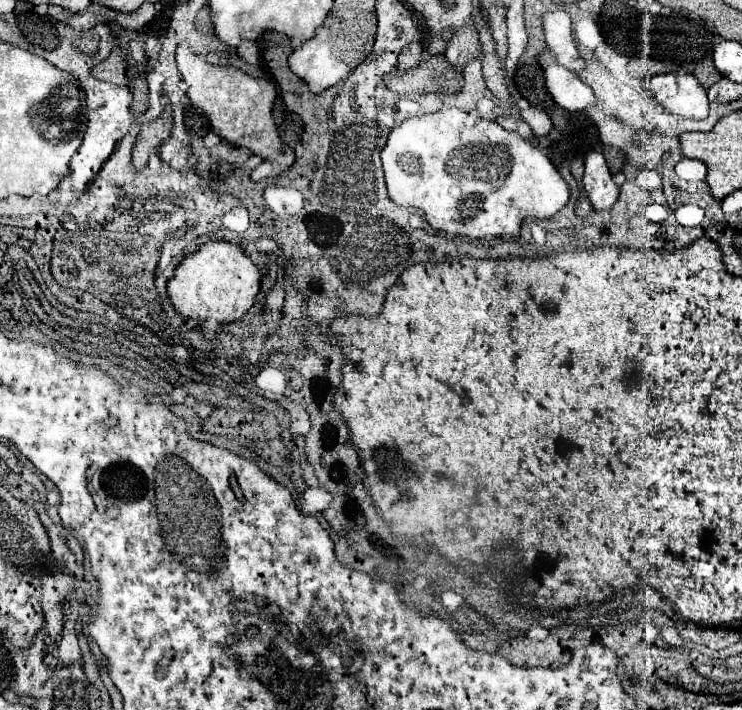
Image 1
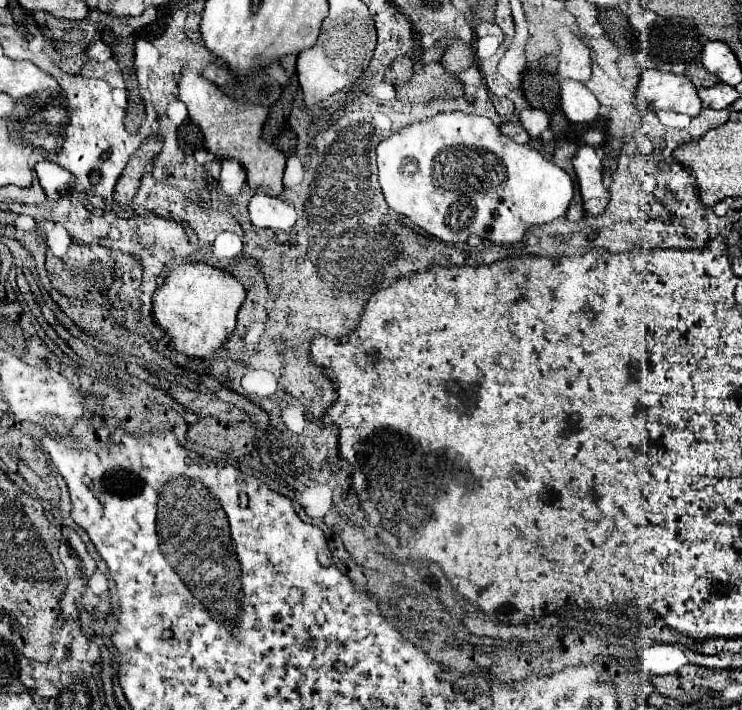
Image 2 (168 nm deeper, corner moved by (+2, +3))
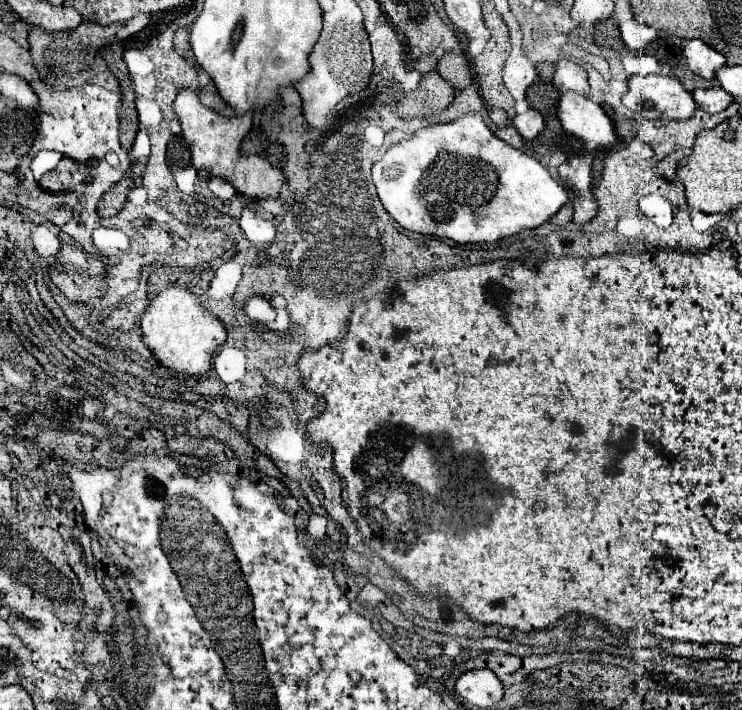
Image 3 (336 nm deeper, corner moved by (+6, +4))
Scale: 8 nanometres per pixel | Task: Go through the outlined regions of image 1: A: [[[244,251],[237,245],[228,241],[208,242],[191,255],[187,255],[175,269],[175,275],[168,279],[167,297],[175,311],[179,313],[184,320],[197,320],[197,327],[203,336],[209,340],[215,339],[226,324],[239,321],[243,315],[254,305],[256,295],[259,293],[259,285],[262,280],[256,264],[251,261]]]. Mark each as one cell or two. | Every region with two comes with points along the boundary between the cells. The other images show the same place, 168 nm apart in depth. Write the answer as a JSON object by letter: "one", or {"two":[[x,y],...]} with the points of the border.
{"A":"one"}

